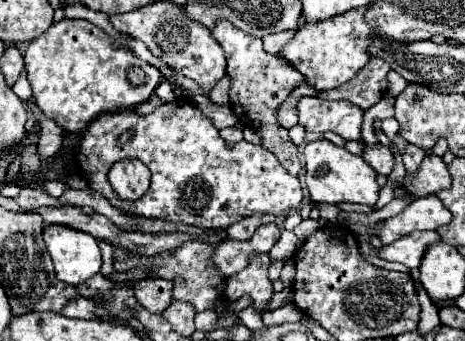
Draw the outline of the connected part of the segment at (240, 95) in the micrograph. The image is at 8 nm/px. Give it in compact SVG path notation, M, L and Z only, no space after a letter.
M220 21L212 29L212 35L222 45L226 59L228 59L228 67L226 67L226 73L230 75L228 95L230 95L232 111L236 113L238 121L244 127L258 131L262 135L262 147L272 151L288 173L298 175L300 173L298 147L290 141L288 129L284 129L278 123L278 109L298 85L306 83L306 77L300 75L300 71L296 67L290 67L290 63L286 63L286 59L278 59L278 55L266 53L262 47L262 39L256 39L256 37L236 29L228 21Z

